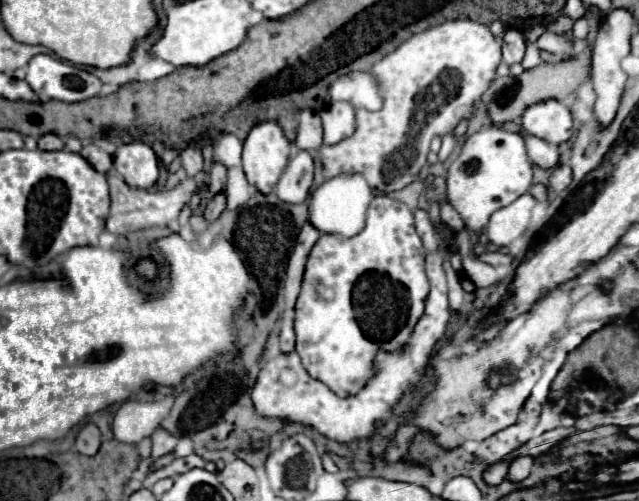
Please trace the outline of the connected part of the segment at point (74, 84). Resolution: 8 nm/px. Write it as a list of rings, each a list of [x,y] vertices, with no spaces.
[[[50,55],[32,57],[26,69],[26,81],[44,101],[86,101],[90,97],[96,97],[102,89],[102,81],[90,71],[80,69],[72,63],[58,61]]]

